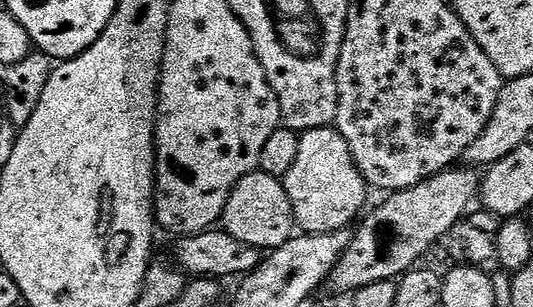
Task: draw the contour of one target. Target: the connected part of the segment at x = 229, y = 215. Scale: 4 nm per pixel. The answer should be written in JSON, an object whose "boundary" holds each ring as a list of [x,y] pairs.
{"boundary":[[[259,169],[244,175],[226,201],[222,227],[238,237],[238,241],[246,241],[246,245],[261,249],[281,247],[294,234],[292,206],[283,182]]]}

